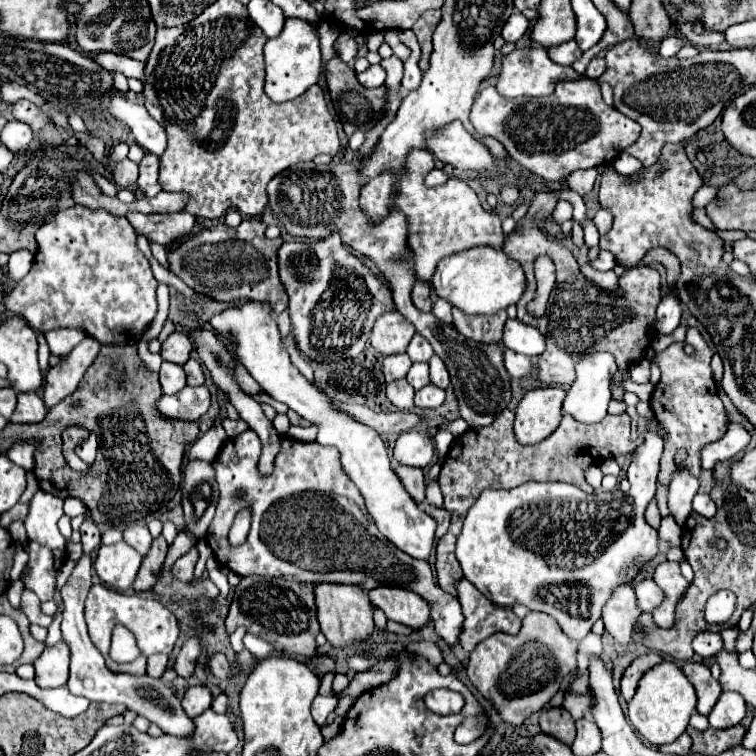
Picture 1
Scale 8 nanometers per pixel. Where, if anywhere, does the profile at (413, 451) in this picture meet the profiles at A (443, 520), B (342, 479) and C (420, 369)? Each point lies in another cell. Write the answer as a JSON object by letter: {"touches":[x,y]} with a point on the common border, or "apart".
{"A":"apart","B":"apart","C":"apart"}

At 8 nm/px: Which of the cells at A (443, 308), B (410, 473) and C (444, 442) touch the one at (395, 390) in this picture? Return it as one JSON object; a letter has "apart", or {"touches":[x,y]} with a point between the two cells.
{"A":"apart","B":"apart","C":"apart"}

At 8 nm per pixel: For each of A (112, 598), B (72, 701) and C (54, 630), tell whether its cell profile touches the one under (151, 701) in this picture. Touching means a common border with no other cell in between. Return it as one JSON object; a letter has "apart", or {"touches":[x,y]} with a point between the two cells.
{"A":{"touches":[97,648]},"B":{"touches":[77,695]},"C":{"touches":[60,626]}}

